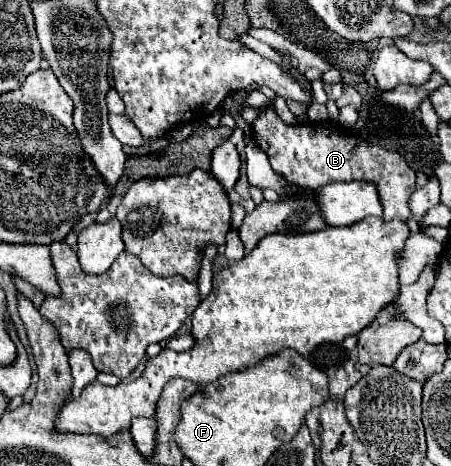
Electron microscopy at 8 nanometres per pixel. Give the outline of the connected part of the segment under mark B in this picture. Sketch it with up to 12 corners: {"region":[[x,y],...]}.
{"region":[[270,107],[254,141],[298,187],[376,183],[384,221],[412,217],[400,153],[332,123],[288,125]]}

